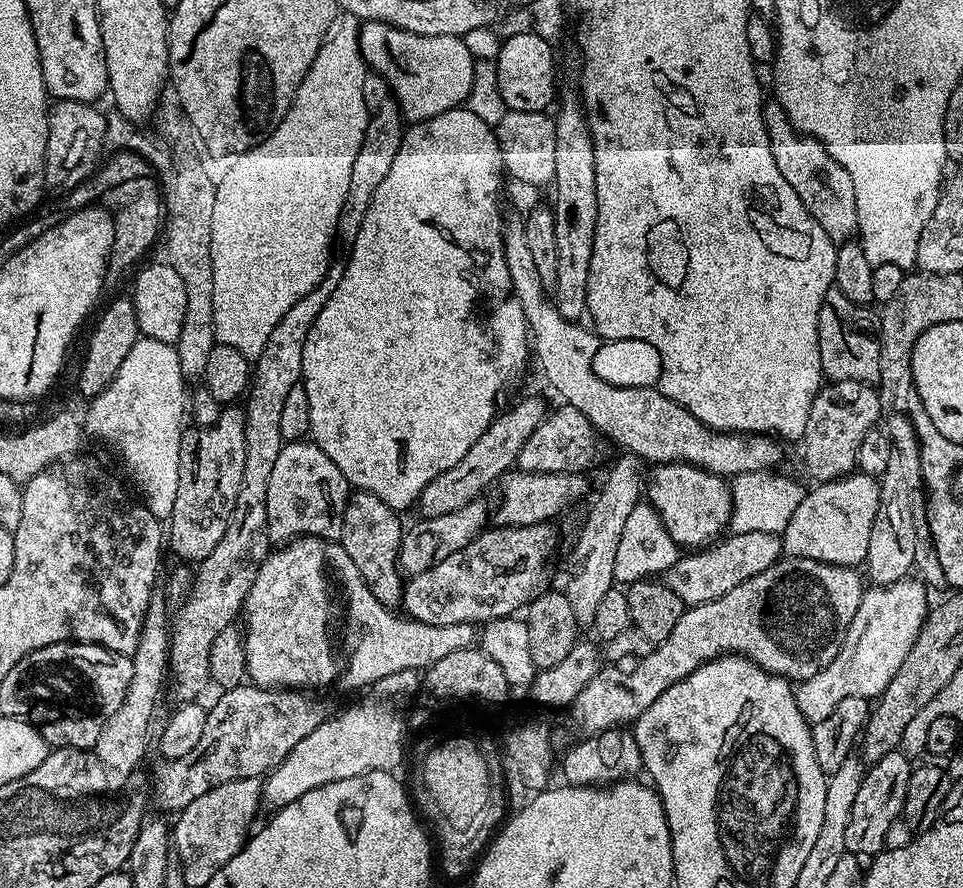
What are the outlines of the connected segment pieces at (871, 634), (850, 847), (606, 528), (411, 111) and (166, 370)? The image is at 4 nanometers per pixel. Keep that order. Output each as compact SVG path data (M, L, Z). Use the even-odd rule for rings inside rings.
M919 578L865 587L834 662L795 689L798 710L802 710L809 724L822 722L822 718L828 717L830 710L842 702L842 698L871 701L882 695L886 686L890 686L890 678L898 674L898 666L906 662L906 654L910 654L914 642L924 629L924 621L930 611L928 595L929 589Z
M897 750L886 754L876 764L871 765L864 773L862 786L858 786L858 798L854 798L854 806L850 810L850 822L846 822L846 849L857 857L875 857L885 851L886 833L896 820L901 819L904 814L904 803L906 802L906 786L910 786L910 774L914 767L913 761Z
M621 454L612 464L596 501L588 508L588 521L580 528L580 537L576 540L576 552L584 556L576 564L572 577L568 580L566 595L570 607L574 610L574 618L581 626L591 626L594 614L598 611L602 594L614 586L614 554L618 554L618 542L622 538L622 526L626 526L626 518L642 500L642 476L639 456Z
M385 27L376 44L375 71L384 77L405 121L428 122L447 108L459 109L470 94L476 61L458 36L419 36Z
M147 338L137 339L136 345L126 354L122 366L114 378L97 394L91 397L88 408L86 428L96 436L101 436L108 444L113 444L120 451L128 472L134 483L140 487L143 503L158 518L171 517L174 510L174 498L178 498L178 458L180 457L180 438L185 431L186 420L186 381L178 354L173 345Z

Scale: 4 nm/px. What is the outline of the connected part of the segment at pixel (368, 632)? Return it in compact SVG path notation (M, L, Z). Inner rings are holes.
M328 542L323 545L322 551L329 569L336 571L340 579L340 588L344 591L344 604L348 609L344 612L344 646L350 652L348 656L348 669L341 671L338 676L338 684L344 688L360 688L363 684L379 685L384 677L390 674L401 673L402 670L414 669L417 672L426 670L434 662L441 661L455 650L470 649L479 643L479 629L470 623L454 624L430 624L420 623L406 616L396 616L391 609L387 609L366 586L362 574L358 574L358 566L350 559L350 554L338 542Z

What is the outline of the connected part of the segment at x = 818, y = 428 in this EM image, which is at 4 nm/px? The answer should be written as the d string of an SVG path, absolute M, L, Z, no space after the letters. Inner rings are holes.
M833 380L825 383L820 393L815 396L810 406L810 414L806 414L806 430L802 437L804 443L804 468L813 476L813 481L827 482L841 479L856 468L856 455L868 432L880 420L882 401L875 387L853 380Z

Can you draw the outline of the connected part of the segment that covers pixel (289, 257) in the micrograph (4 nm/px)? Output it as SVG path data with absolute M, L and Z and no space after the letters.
M344 18L333 27L324 45L318 50L306 78L302 78L302 86L298 86L296 97L292 99L290 110L286 118L270 133L258 146L254 146L249 152L239 153L231 161L232 164L216 183L216 201L214 202L214 222L210 230L210 258L214 266L214 326L216 327L217 341L226 346L234 346L238 354L242 354L249 362L255 362L262 354L262 346L266 346L266 338L270 338L270 330L282 322L282 314L298 302L298 298L306 298L318 282L328 272L328 265L333 259L332 244L336 240L336 227L338 226L338 214L342 210L342 202L346 202L346 190L350 186L350 170L354 170L354 158L362 146L362 138L366 134L369 111L366 102L362 98L362 82L366 71L366 62L360 53L360 34L355 19Z

